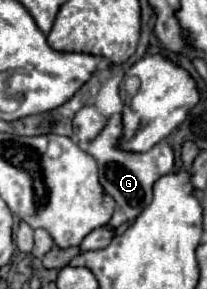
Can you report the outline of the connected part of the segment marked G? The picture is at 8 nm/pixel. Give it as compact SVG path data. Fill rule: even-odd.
M113 115L103 133L99 133L99 137L95 137L95 141L89 143L87 153L91 153L99 165L99 183L105 191L105 195L109 195L115 201L115 209L113 215L109 219L109 223L105 225L107 229L117 229L119 225L123 225L125 221L135 219L143 209L147 209L147 205L151 203L151 187L153 183L165 175L171 173L175 167L175 157L171 147L165 141L159 141L155 147L151 147L145 153L131 153L125 149L119 149L119 141L123 137L123 125L121 125L121 115Z

